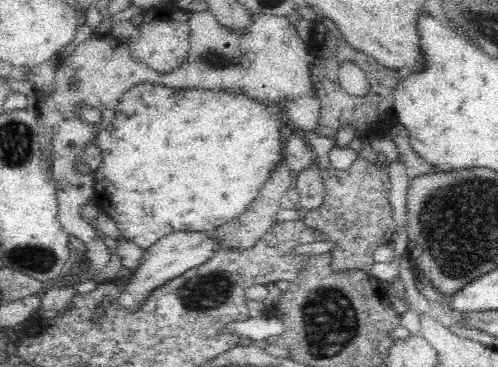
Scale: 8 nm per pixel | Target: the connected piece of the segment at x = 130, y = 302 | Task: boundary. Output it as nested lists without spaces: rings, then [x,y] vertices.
[[[176,231],[158,239],[157,243],[143,253],[141,266],[133,271],[125,291],[119,295],[119,304],[127,310],[136,310],[148,293],[167,283],[172,277],[204,265],[218,248],[215,239],[208,237],[208,232],[204,231]]]

